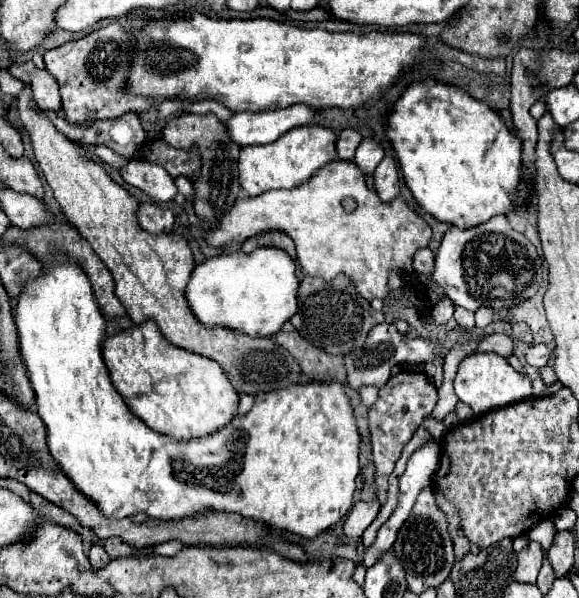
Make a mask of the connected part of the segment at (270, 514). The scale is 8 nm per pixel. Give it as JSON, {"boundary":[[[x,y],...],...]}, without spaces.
{"boundary":[[[52,253],[54,263],[52,267],[46,267],[42,271],[42,277],[32,279],[26,283],[18,305],[16,305],[16,327],[18,327],[18,335],[20,335],[20,355],[22,361],[30,373],[30,383],[32,389],[36,393],[36,407],[38,407],[38,415],[42,417],[44,425],[46,425],[46,441],[48,441],[48,449],[52,453],[52,457],[60,463],[62,471],[70,477],[70,481],[74,483],[76,489],[80,489],[80,493],[84,493],[84,497],[92,499],[94,505],[98,505],[98,509],[102,509],[102,513],[106,517],[130,517],[136,513],[146,513],[150,519],[162,519],[162,521],[180,521],[186,517],[194,517],[202,511],[226,511],[226,513],[240,513],[242,517],[260,521],[264,525],[268,525],[270,529],[276,531],[288,531],[288,533],[296,533],[300,537],[316,537],[322,531],[334,527],[342,517],[348,515],[348,511],[352,509],[352,497],[356,491],[356,475],[360,471],[358,467],[358,455],[360,455],[360,435],[356,429],[356,421],[354,421],[354,411],[352,405],[348,401],[348,397],[342,391],[342,385],[336,381],[330,383],[308,383],[308,385],[292,385],[288,389],[278,389],[278,391],[270,391],[270,393],[256,393],[254,395],[254,407],[246,413],[246,415],[238,415],[230,421],[230,425],[224,425],[222,429],[218,429],[214,435],[206,435],[206,437],[196,437],[194,441],[174,441],[172,437],[166,437],[164,433],[158,433],[154,429],[150,429],[140,417],[136,417],[128,405],[124,403],[122,395],[114,389],[108,369],[104,365],[102,359],[102,349],[100,343],[106,335],[106,321],[102,317],[102,311],[92,295],[92,287],[90,287],[90,279],[88,275],[82,271],[80,265],[76,263],[68,263],[64,261],[66,255],[64,253]]]}

